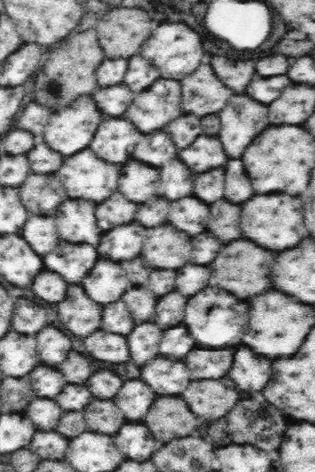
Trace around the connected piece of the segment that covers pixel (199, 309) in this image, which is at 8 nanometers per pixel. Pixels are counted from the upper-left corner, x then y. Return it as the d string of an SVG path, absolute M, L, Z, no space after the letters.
M205 287L197 295L193 295L189 299L189 303L185 305L183 323L187 325L191 337L197 343L207 345L207 347L229 347L229 345L239 343L241 335L243 335L245 321L247 321L247 305L245 305L245 301L233 297L231 293L227 293L223 289Z

